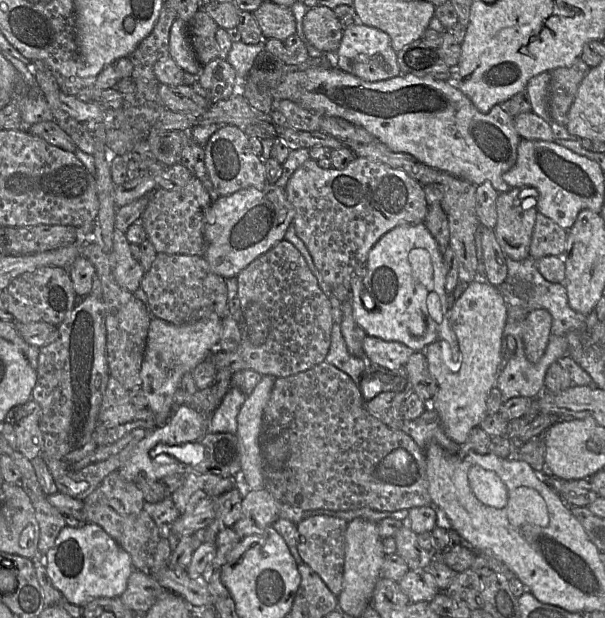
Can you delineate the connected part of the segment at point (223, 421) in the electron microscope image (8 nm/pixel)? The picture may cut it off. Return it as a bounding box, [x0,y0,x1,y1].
[208,388,246,433]

